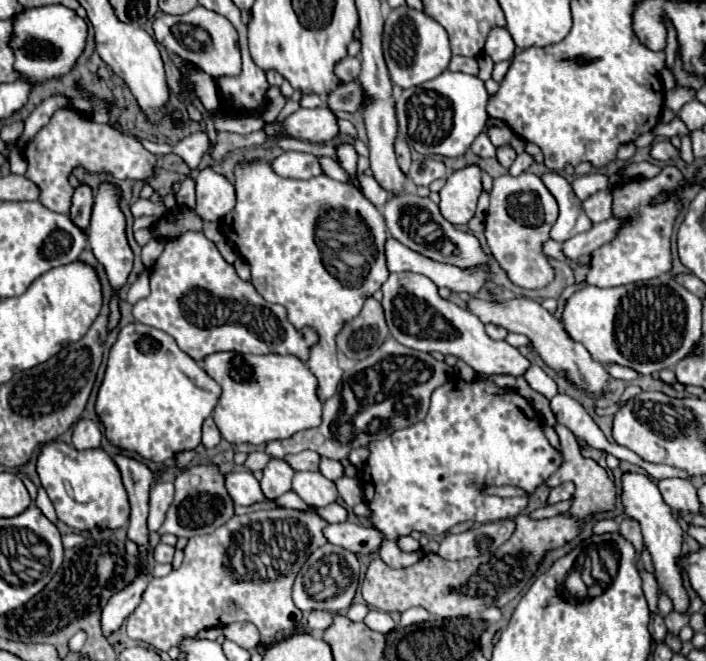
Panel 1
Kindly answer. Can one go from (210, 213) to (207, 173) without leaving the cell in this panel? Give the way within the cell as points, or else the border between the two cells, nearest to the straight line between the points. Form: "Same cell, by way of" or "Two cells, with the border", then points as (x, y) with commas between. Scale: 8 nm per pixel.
Same cell, by way of (205, 211), (208, 201)

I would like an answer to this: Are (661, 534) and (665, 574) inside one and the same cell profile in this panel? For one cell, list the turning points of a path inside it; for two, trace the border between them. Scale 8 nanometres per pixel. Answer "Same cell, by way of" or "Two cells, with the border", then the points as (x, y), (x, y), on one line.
Same cell, by way of (664, 555)

